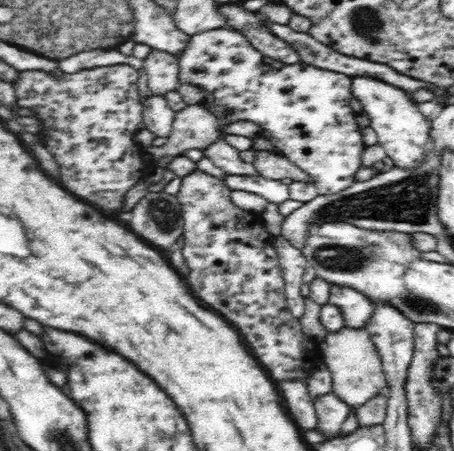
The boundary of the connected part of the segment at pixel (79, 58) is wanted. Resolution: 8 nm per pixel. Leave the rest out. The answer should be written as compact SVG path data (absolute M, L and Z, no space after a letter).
M97 48L91 51L81 51L58 60L58 69L68 74L74 74L78 71L91 69L94 67L105 67L110 65L117 65L119 63L127 63L137 70L141 70L144 59L139 59L133 55L123 55L116 49L101 49Z

